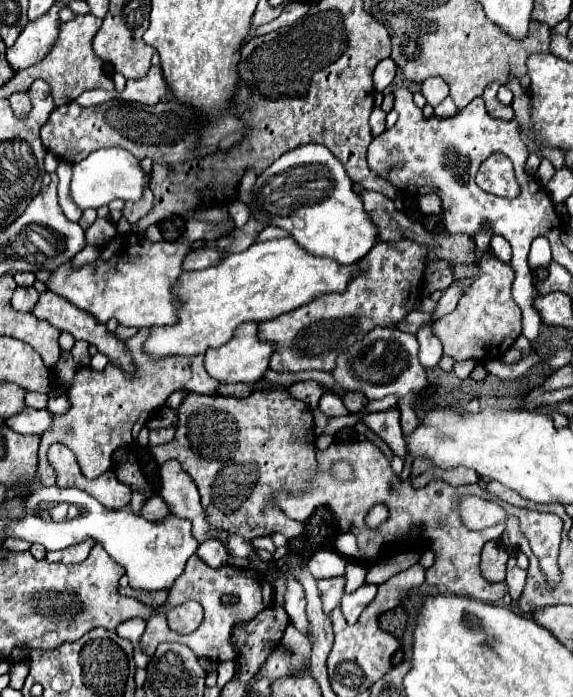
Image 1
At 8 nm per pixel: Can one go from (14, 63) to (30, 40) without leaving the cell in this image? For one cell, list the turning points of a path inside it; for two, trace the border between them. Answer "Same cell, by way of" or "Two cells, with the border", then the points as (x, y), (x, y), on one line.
Same cell, by way of (26, 52)

